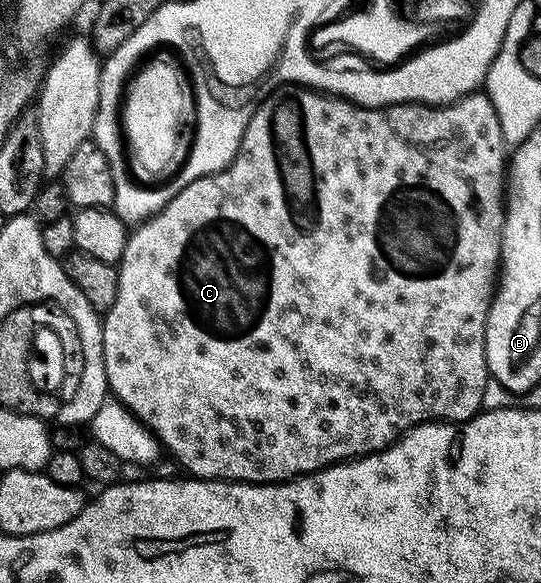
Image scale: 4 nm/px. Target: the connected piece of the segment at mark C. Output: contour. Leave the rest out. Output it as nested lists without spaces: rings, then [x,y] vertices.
[[[284,84],[275,88],[259,104],[252,114],[242,135],[238,153],[228,167],[210,176],[196,178],[184,190],[172,198],[156,215],[149,216],[127,235],[122,261],[118,265],[118,289],[112,310],[104,313],[102,333],[104,334],[104,370],[108,374],[110,396],[132,412],[143,426],[158,439],[159,445],[166,448],[178,459],[183,473],[200,480],[224,480],[243,484],[280,484],[288,480],[318,472],[332,464],[340,464],[360,456],[371,456],[373,452],[383,452],[411,428],[427,422],[461,422],[470,420],[483,411],[481,392],[485,382],[491,377],[486,366],[486,346],[484,337],[490,313],[490,302],[494,299],[496,281],[500,275],[502,258],[502,225],[506,222],[504,211],[504,177],[508,172],[508,147],[501,133],[500,118],[495,101],[485,96],[485,91],[475,90],[453,104],[435,106],[433,104],[388,104],[384,108],[367,108],[353,104],[350,100],[304,88],[300,84]]]

